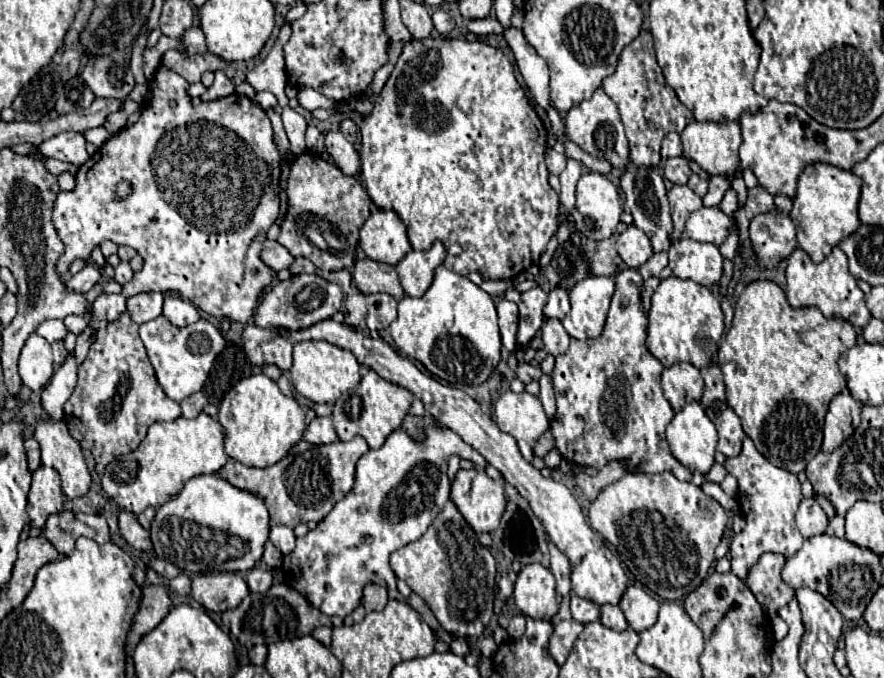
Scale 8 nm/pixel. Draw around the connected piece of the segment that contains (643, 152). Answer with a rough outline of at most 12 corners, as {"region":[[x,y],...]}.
{"region":[[650,31],[602,81],[630,159],[660,165],[660,143],[692,113],[656,63]]}

